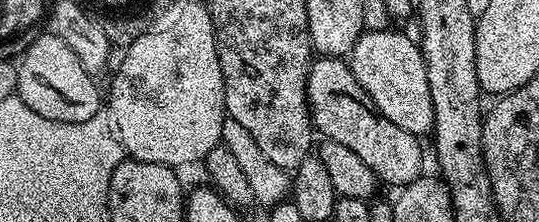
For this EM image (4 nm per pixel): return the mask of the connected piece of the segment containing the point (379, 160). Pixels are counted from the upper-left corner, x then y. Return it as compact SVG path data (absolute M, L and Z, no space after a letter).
M320 57L308 71L308 107L312 111L312 125L317 132L321 131L324 139L338 141L338 145L346 145L353 153L358 153L370 169L374 169L377 180L381 184L389 183L395 189L402 189L408 183L419 179L424 167L424 151L420 148L421 140L417 136L406 133L406 129L398 129L394 121L382 117L372 106L372 99L358 85L351 66L340 57Z

